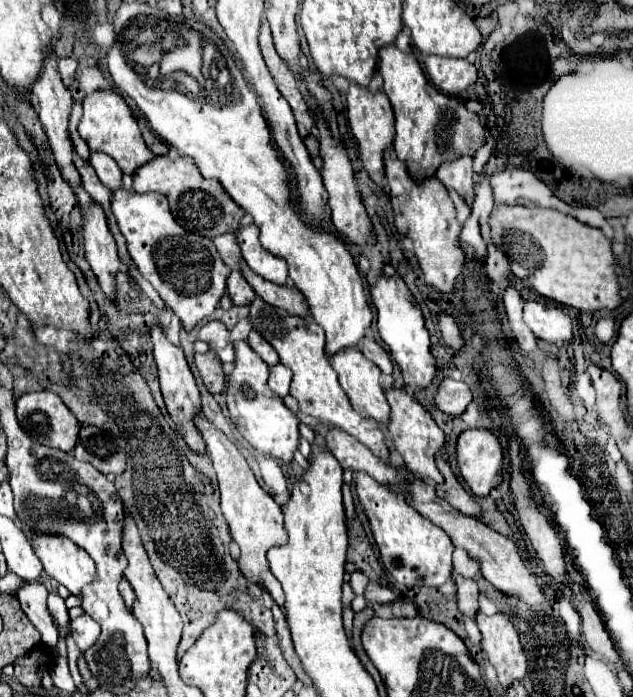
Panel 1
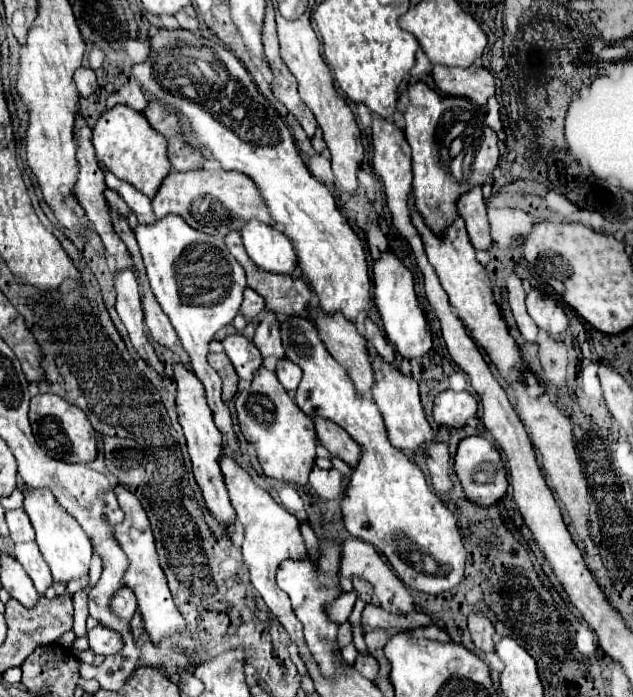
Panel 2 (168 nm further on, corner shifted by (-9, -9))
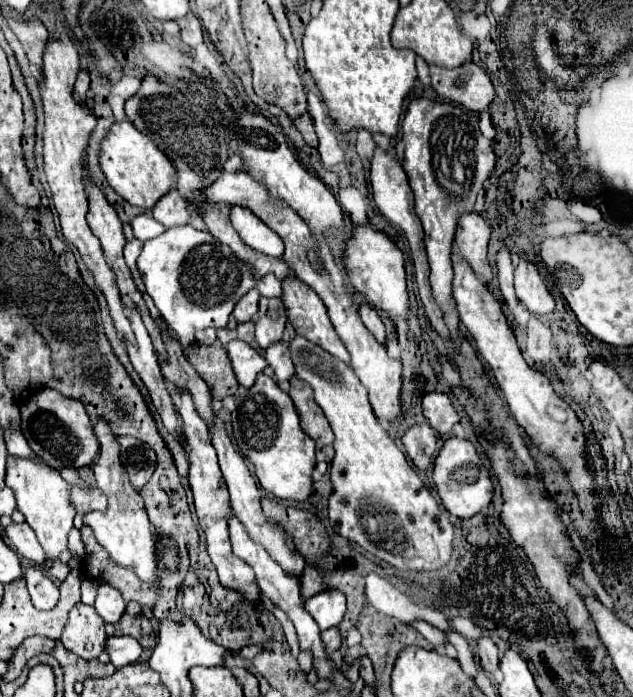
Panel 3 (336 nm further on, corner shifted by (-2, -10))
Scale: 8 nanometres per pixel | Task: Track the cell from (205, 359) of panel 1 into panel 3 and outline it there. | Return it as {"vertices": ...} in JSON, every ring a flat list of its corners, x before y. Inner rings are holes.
{"vertices":[[219,340,213,344,191,344,183,348,185,358,197,370,197,374,207,382,211,388,213,400,221,402,225,396,233,396,239,388,239,382,233,374,231,360]]}

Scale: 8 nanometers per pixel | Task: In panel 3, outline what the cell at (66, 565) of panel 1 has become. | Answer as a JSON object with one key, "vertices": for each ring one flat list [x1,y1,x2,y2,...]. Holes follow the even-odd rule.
{"vertices":[[9,458,5,482,15,492,17,506,25,514,27,524,35,530,37,540,43,546,47,558,59,560,59,552,67,548,67,534,73,528,75,518,69,484,61,478,59,470,43,464,39,458]]}

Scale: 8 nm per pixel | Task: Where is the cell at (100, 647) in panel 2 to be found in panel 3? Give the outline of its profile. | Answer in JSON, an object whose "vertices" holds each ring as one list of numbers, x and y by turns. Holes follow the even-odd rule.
{"vertices":[[111,636,107,638,107,652,115,668,135,664,143,652,141,644,131,636]]}

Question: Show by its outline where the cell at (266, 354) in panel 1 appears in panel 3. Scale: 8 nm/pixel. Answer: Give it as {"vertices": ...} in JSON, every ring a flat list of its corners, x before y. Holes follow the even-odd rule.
{"vertices":[[259,298,259,312,257,312,257,326,255,326,255,338,259,346,265,350,271,342,281,340,287,314,285,306,279,298]]}

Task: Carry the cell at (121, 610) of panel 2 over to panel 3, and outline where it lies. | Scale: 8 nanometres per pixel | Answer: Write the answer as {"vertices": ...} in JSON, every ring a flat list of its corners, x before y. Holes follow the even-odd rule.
{"vertices":[[99,584,99,592,97,592,97,600,95,600,95,610,99,612,99,616,109,622,115,624,123,610,125,610,125,600,119,594,119,590,107,586,107,584]]}

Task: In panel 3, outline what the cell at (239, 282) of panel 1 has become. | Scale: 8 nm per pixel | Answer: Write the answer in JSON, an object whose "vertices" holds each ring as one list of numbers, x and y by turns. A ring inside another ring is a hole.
{"vertices":[[253,288,249,290,235,306,233,316,237,322,249,322,257,314,257,302,259,302,259,292]]}

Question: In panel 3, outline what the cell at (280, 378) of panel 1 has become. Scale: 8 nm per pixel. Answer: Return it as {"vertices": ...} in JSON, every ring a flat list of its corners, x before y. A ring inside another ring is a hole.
{"vertices":[[283,340,273,342,265,350,265,358,267,358,269,366,275,370,275,376,277,376,279,382,285,382,295,374,291,354,289,354,289,342,283,342]]}

